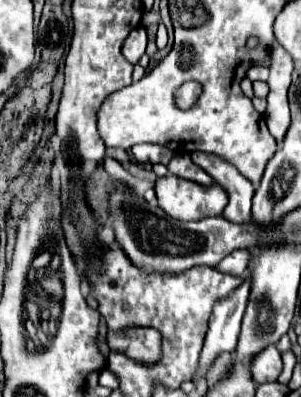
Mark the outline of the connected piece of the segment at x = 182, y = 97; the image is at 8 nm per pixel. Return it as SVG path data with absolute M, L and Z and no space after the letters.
M199 82L181 84L181 88L177 88L177 92L175 92L177 108L181 108L181 110L191 108L195 104L195 100L199 98L199 94L201 94L201 84Z

